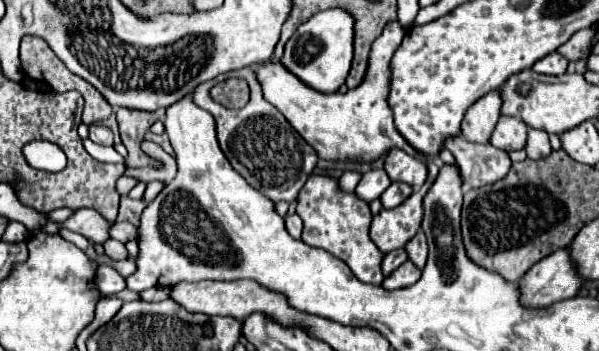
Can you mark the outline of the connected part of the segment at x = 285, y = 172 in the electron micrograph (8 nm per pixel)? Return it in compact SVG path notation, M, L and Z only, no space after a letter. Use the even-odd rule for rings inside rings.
M249 67L221 74L211 81L202 83L193 92L193 101L201 109L213 113L217 121L217 139L225 157L229 159L233 169L247 179L251 187L255 187L275 203L277 201L293 203L297 199L297 193L305 185L307 177L313 173L319 157L313 151L313 147L309 147L303 141L303 137L287 123L287 119L271 103L263 99L261 85L257 83L255 73ZM234 76L243 78L249 83L251 99L243 109L227 111L223 105L211 99L210 90L222 82L221 79L226 80Z

